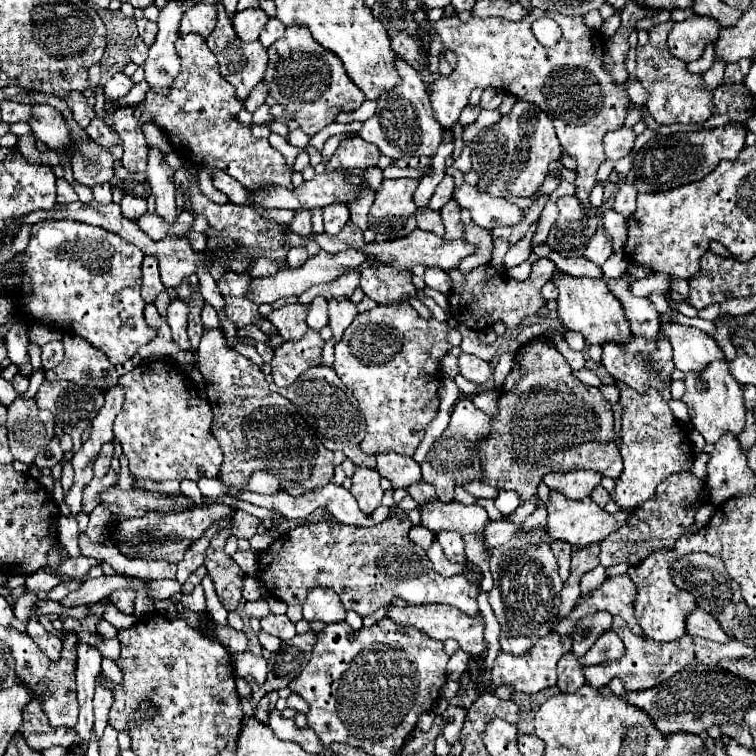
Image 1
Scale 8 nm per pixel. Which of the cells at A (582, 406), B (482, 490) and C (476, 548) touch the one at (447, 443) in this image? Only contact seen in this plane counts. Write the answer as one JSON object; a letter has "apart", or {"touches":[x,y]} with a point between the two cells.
{"A":{"touches":[477,450]},"B":{"touches":[471,480]},"C":{"touches":[445,502]}}

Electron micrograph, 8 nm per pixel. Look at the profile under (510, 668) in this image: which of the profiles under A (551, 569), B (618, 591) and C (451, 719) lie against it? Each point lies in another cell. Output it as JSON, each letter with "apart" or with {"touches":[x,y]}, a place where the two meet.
{"A":{"touches":[527,650]},"B":{"touches":[561,634]},"C":"apart"}

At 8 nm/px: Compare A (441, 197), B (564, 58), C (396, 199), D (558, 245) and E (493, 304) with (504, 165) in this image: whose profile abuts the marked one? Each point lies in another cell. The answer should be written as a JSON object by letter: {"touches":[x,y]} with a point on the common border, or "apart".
{"A":"apart","B":{"touches":[548,118]},"C":"apart","D":"apart","E":"apart"}

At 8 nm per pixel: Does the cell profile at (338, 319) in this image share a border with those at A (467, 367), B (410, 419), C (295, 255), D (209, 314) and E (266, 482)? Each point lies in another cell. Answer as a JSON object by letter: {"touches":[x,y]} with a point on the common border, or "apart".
{"A":"apart","B":{"touches":[346,329]},"C":"apart","D":"apart","E":"apart"}

